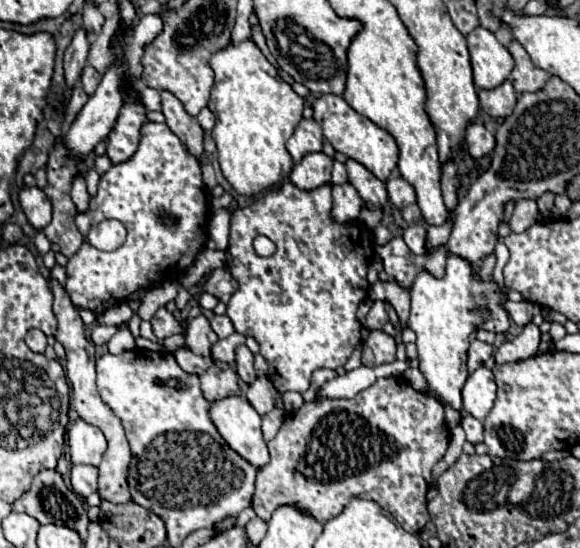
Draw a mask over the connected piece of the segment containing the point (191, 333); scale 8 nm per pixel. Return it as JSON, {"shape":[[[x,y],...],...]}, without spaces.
{"shape":[[[198,315],[196,319],[190,321],[188,335],[186,335],[186,347],[200,355],[200,357],[210,357],[212,345],[218,341],[216,333],[210,329],[210,323],[204,315]]]}

